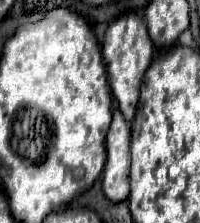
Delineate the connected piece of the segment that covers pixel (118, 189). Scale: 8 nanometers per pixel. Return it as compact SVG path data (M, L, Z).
M114 110L106 138L108 160L102 172L102 190L110 202L124 202L130 194L130 122Z

